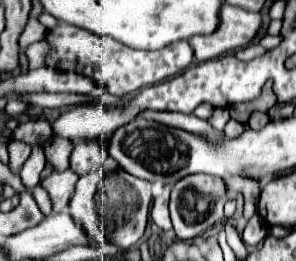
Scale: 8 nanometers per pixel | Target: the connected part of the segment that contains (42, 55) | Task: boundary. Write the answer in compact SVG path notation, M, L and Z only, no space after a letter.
M46 41L32 43L32 45L26 49L26 57L28 57L30 69L42 67L42 65L44 65L44 59L48 59L48 53L50 53L50 43L46 43Z

